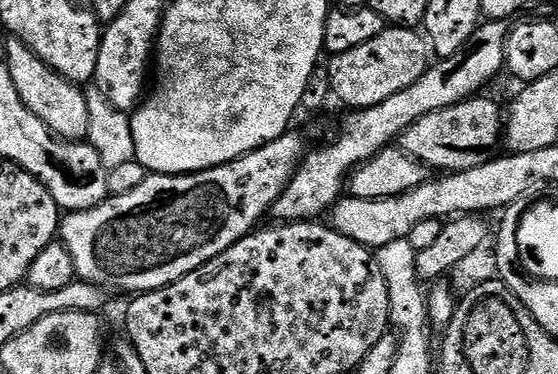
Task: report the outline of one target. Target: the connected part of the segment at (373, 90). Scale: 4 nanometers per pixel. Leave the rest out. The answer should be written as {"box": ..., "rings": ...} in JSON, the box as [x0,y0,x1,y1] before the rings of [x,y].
{"box":[327,25,431,109],"rings":[[[389,25],[379,37],[371,37],[367,45],[359,45],[359,49],[351,49],[351,53],[332,56],[327,63],[332,94],[341,98],[346,108],[360,109],[379,105],[387,101],[387,97],[395,97],[395,93],[415,85],[431,66],[430,48],[417,34],[407,27]]]}

